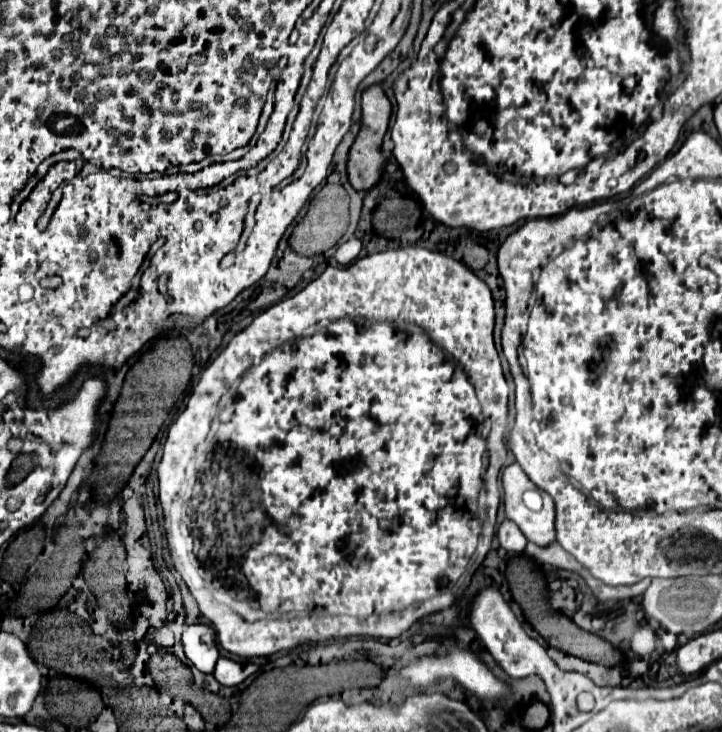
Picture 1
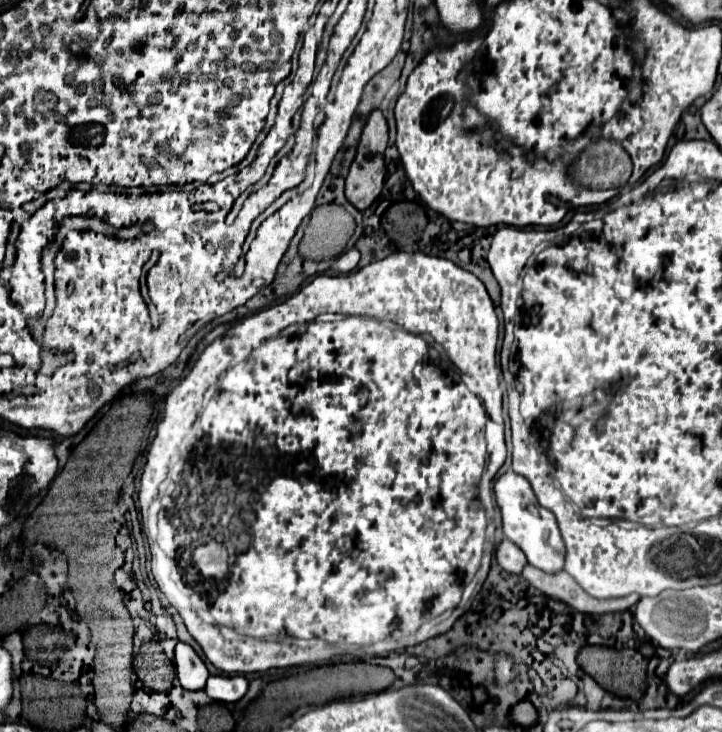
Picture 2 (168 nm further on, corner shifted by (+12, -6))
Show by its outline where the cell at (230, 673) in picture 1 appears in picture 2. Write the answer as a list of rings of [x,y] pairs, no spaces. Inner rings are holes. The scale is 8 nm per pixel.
[[[214,675],[208,679],[206,689],[210,699],[214,701],[222,701],[222,703],[236,703],[240,701],[246,691],[248,691],[248,681],[244,677],[222,677],[222,675]]]

